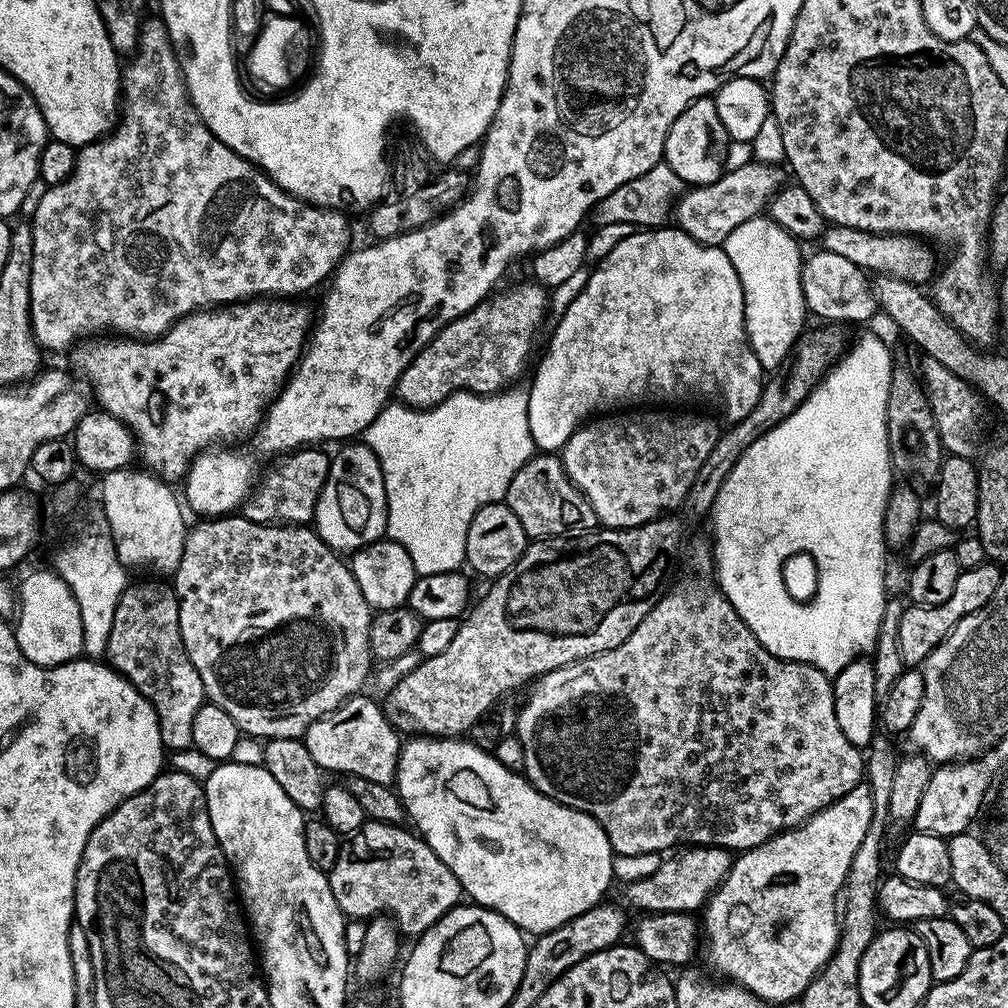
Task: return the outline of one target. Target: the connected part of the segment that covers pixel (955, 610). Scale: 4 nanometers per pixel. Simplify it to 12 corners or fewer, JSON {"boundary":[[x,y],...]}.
{"boundary":[[991,562],[961,571],[942,606],[905,607],[898,650],[923,665],[1000,585]]}

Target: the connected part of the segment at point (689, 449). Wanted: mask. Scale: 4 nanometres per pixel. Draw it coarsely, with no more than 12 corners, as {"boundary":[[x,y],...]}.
{"boundary":[[589,419],[559,457],[604,528],[679,509],[722,428]]}

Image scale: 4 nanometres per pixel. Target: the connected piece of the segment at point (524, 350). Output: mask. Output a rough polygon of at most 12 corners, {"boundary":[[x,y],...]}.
{"boundary":[[537,282],[446,325],[394,389],[409,408],[519,381],[549,315]]}

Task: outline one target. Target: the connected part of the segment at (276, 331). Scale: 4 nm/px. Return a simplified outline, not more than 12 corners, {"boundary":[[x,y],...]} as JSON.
{"boundary":[[304,302],[88,338],[71,367],[180,482],[249,439],[310,340]]}

